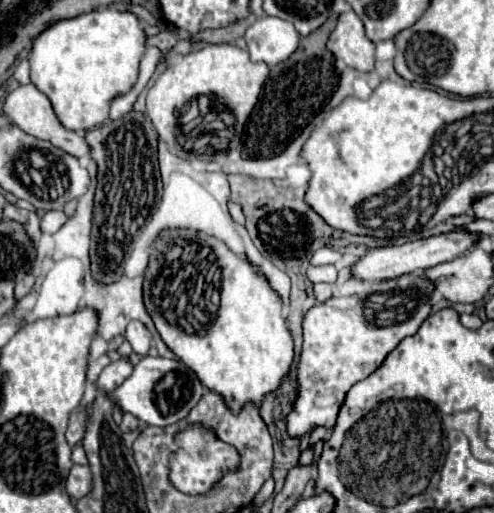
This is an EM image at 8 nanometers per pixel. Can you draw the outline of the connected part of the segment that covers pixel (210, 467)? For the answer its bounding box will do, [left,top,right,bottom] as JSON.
[170,425,238,495]

